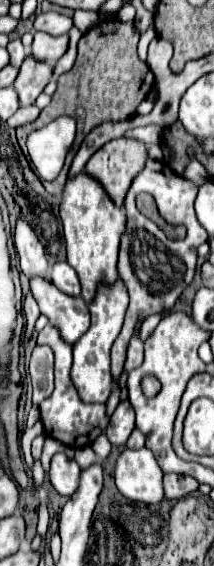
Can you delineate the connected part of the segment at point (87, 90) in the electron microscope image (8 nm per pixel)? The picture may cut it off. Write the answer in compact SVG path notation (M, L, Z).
M111 18L101 20L95 28L83 34L79 40L79 56L75 66L67 74L59 76L57 92L51 104L41 110L39 118L31 122L29 128L43 128L59 116L71 116L77 122L75 146L79 146L85 134L91 132L99 122L131 118L151 90L151 70L137 58L137 40L139 36L133 24Z

